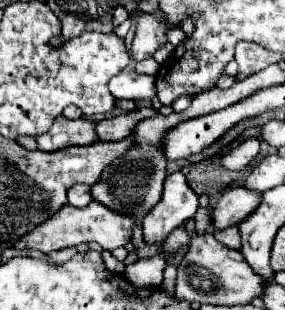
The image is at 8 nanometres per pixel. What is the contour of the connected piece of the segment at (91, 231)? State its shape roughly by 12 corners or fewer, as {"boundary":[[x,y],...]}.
{"boundary":[[65,204],[19,248],[47,254],[97,242],[125,246],[133,222],[105,210]]}

